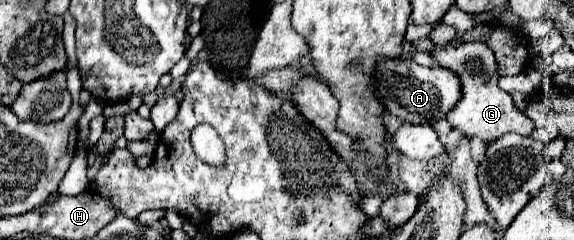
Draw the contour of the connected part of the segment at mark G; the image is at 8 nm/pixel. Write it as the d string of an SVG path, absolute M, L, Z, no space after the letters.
M452 41L446 45L438 45L432 53L432 59L458 75L460 85L464 87L464 95L460 97L460 103L448 111L446 119L452 127L456 127L462 135L478 135L482 141L490 143L498 137L502 137L508 131L514 131L518 135L530 135L534 129L534 123L514 107L510 93L502 91L498 87L498 63L492 55L492 51L484 43L468 43L468 41Z

